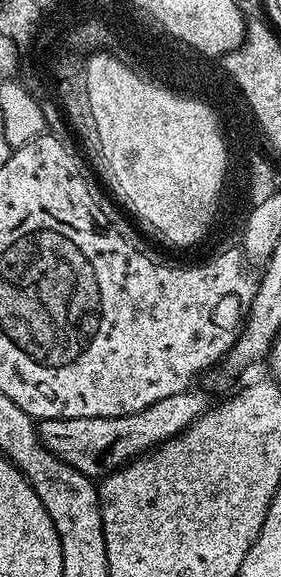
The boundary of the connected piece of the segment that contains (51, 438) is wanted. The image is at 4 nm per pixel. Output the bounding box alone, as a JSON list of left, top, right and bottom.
[37,402,167,478]

